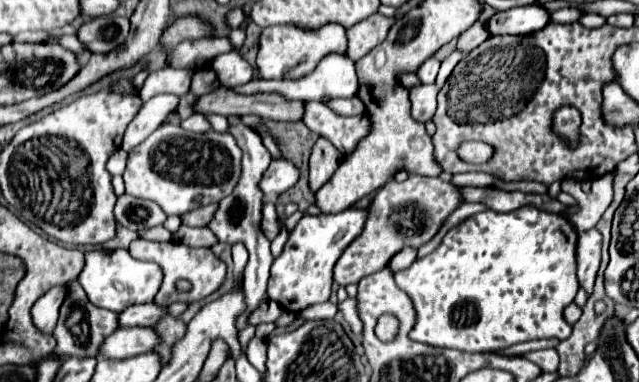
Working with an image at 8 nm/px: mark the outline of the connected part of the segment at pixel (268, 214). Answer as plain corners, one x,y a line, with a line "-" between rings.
265,202
263,204
263,222
261,222
261,230
267,236
267,240
273,240
279,232
279,222
277,222
277,212
275,212
275,204

